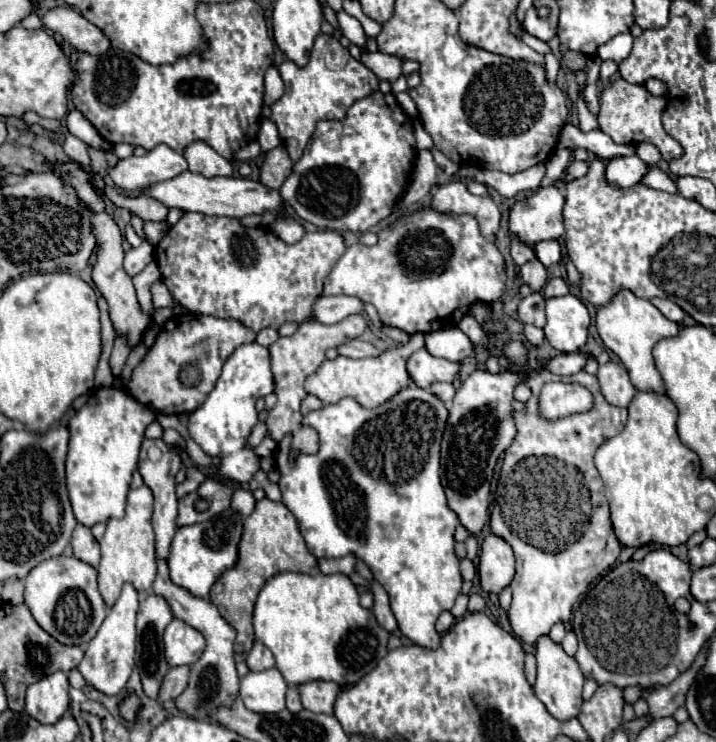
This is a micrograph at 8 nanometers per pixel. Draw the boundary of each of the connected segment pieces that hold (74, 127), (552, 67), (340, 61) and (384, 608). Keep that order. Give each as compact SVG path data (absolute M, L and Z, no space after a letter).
M77 109L69 111L69 115L67 115L67 129L75 137L79 137L83 143L87 143L87 145L91 145L95 149L101 149L101 143L103 143L101 135L97 133L97 129Z
M547 53L545 55L545 71L547 71L547 79L549 83L555 83L557 81L557 73L559 73L559 57L555 57L553 53Z
M325 33L315 39L305 67L297 67L293 61L287 59L281 63L279 71L285 81L285 93L277 103L271 105L271 121L277 125L281 143L287 147L293 161L303 155L303 149L307 147L317 121L343 119L357 99L369 97L373 95L373 91L379 89L377 75L363 63L353 59L351 53L341 47L341 43L333 35Z
M377 581L370 583L370 590L375 595L373 613L375 613L377 621L381 623L381 627L385 627L389 633L393 633L397 629L397 621L395 621L395 615L393 615L391 607L389 607L389 595L385 593L385 589Z

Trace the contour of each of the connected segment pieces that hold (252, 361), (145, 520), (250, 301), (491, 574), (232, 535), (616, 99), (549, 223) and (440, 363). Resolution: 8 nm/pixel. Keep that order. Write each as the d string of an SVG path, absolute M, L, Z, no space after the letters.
M257 341L237 347L237 351L225 361L223 373L209 393L207 401L189 415L189 437L213 457L219 457L219 475L233 483L247 483L261 469L259 457L253 447L247 447L247 439L253 427L259 421L255 401L273 391L273 373L271 373L271 355L269 349Z
M147 485L139 489L131 489L127 495L127 509L125 517L109 519L107 531L101 543L101 565L99 565L99 593L103 595L107 607L117 601L121 593L121 585L131 581L137 591L151 591L157 563L155 563L155 535L151 527L151 513L153 513L153 493Z
M185 213L177 225L169 227L167 235L155 247L155 261L161 271L161 281L191 313L213 315L219 319L235 319L255 333L267 327L279 329L287 321L303 323L311 319L311 307L323 291L323 281L335 267L347 245L337 231L307 233L299 243L287 245L267 227L243 227L239 219L209 217Z
M489 533L483 539L479 555L479 579L487 593L501 593L515 575L513 549L499 535Z
M233 509L219 513L211 521L189 525L189 527L179 527L173 537L171 555L169 555L171 581L175 585L189 589L197 597L207 597L209 589L219 579L219 575L235 565L241 533L243 533L243 517L235 513Z
M619 77L601 91L601 109L597 115L599 129L607 133L615 143L637 145L637 143L649 141L659 147L665 161L671 161L683 155L683 147L663 131L661 115L665 107L667 107L667 97L655 97L645 89L645 85L631 85Z
M543 187L529 195L529 199L517 201L509 215L509 231L525 243L539 243L545 239L559 239L565 233L563 227L565 195L557 187Z
M419 349L407 359L407 373L417 387L427 389L437 381L453 381L459 373L459 363L433 357L427 349Z

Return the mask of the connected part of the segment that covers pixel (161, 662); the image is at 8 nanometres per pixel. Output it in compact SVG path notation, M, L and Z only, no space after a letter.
M151 593L147 599L141 601L141 607L139 607L139 613L137 613L137 669L139 669L139 675L141 675L143 691L151 699L159 699L161 679L169 671L169 665L165 661L165 653L163 653L163 631L169 625L171 619L173 619L173 615L171 615L165 599Z

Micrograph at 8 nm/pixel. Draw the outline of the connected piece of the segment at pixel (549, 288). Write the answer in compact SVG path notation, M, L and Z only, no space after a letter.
M549 279L547 285L543 287L543 295L545 299L549 297L559 297L559 295L567 295L569 293L569 287L563 279Z

